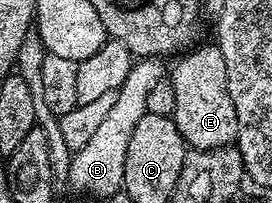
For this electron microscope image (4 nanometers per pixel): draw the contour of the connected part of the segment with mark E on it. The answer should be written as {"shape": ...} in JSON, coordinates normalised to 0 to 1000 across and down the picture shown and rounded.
{"shape":[[[787,207],[728,232],[691,246],[632,350],[625,335],[621,384],[651,493],[636,581],[691,729],[750,744],[846,724],[868,700],[879,621],[871,557],[857,537],[857,478],[842,478],[827,281],[813,281],[813,241]]]}

